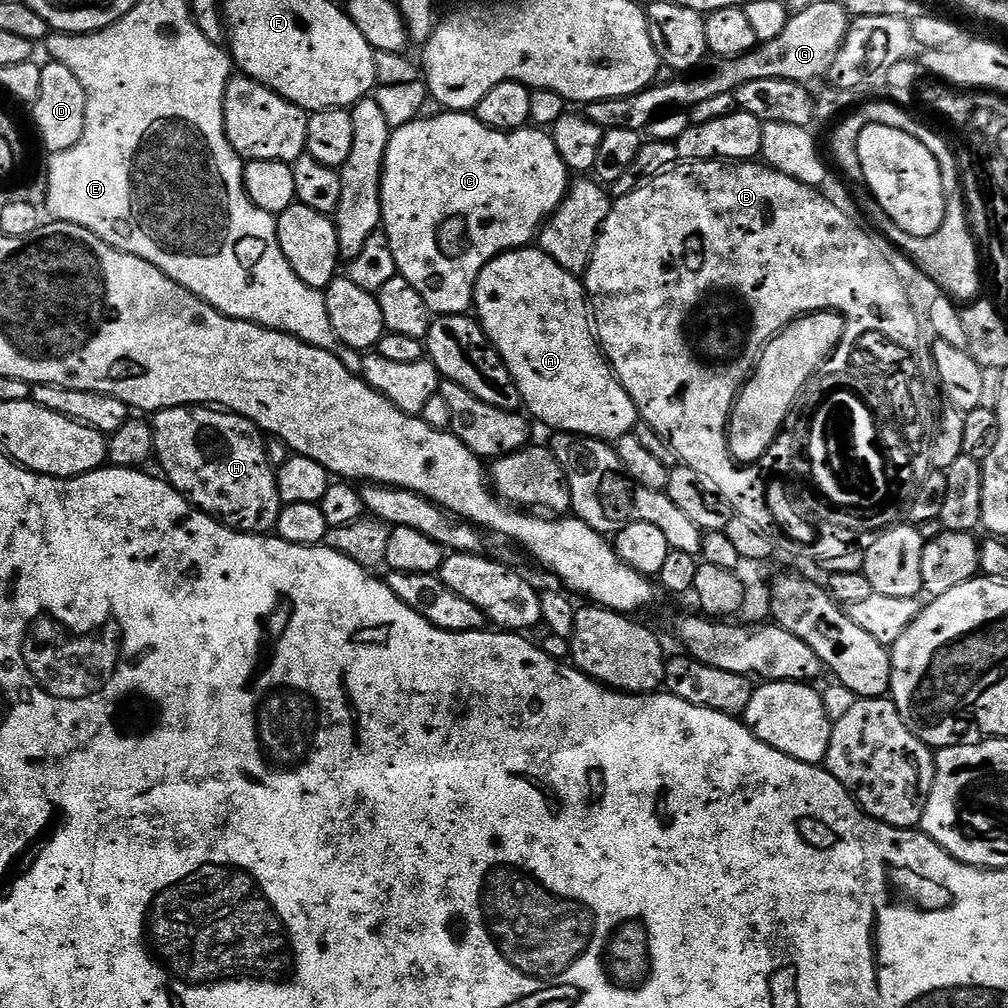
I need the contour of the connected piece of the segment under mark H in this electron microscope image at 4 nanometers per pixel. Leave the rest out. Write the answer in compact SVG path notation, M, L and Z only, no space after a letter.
M193 406L190 408L167 408L161 412L155 413L151 417L150 423L152 425L152 437L156 443L154 449L155 459L160 459L159 471L163 473L169 484L172 485L176 491L181 492L187 498L188 503L193 508L198 508L202 512L208 513L209 516L214 517L215 520L225 524L228 528L233 528L235 532L247 532L249 534L268 534L275 529L278 518L280 517L281 502L278 494L278 486L276 485L277 469L272 468L272 464L268 461L268 448L264 445L266 441L265 433L261 432L256 425L252 424L245 418L245 416L237 416L235 412L227 410L217 410L212 406Z

